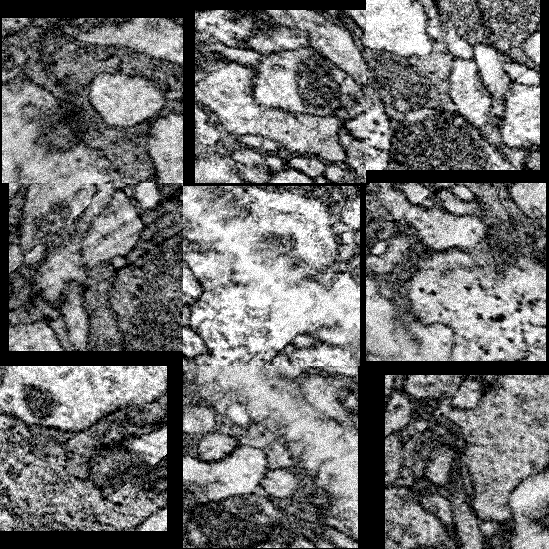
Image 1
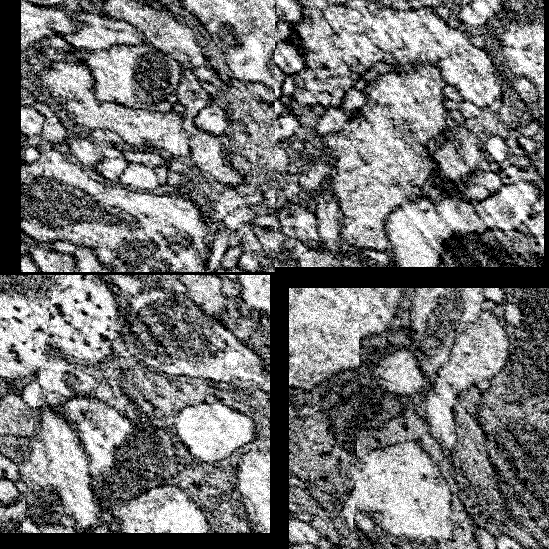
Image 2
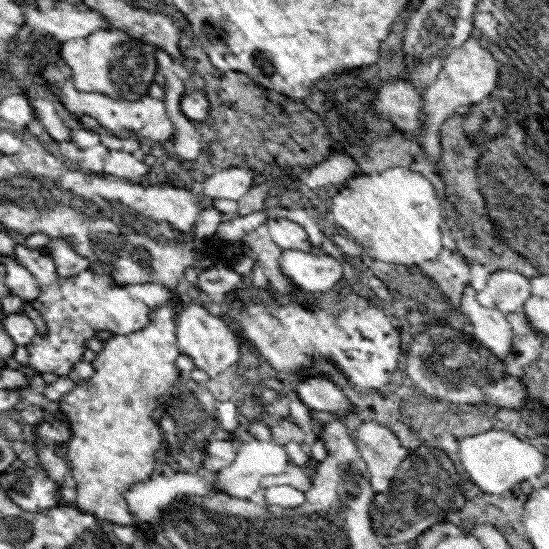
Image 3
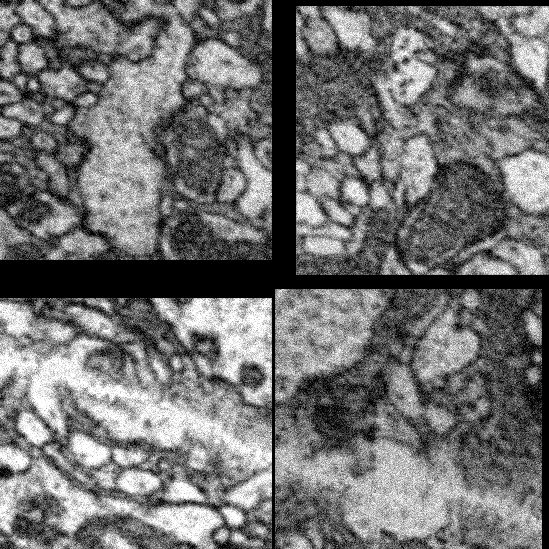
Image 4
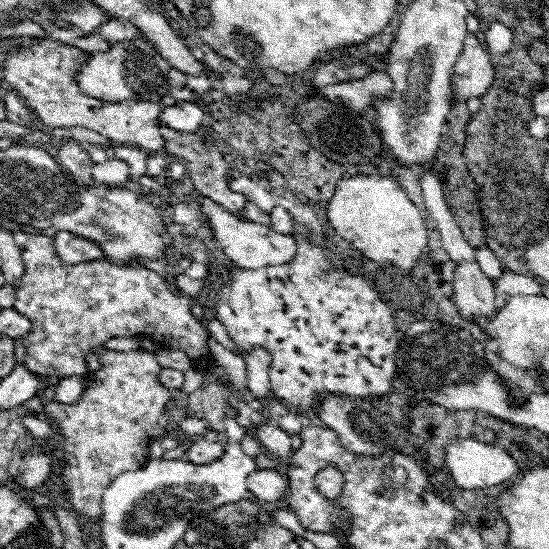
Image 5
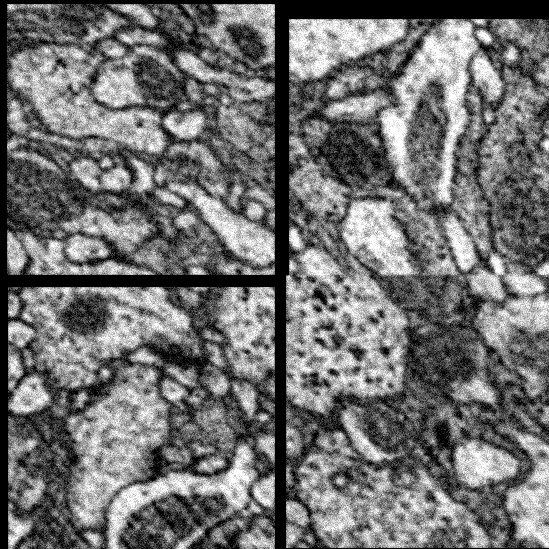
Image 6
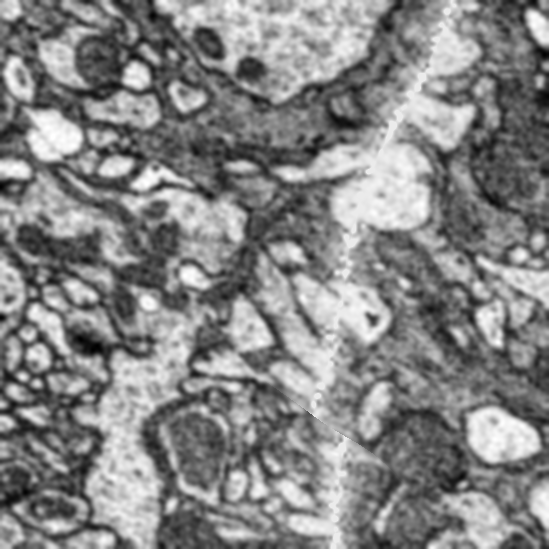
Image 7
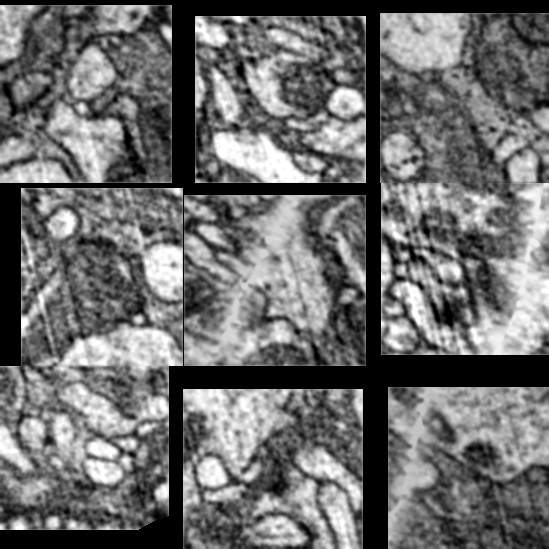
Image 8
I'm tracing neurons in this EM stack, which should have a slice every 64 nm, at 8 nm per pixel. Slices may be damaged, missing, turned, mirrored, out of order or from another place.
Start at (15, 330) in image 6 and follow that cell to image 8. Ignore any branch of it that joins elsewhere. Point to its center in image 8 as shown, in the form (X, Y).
(403, 336)

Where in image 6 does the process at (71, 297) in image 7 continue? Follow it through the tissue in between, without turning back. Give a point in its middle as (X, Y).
(79, 249)

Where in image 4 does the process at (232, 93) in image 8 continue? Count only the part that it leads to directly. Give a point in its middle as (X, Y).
(41, 392)

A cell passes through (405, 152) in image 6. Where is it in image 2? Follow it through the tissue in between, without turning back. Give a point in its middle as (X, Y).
(441, 310)

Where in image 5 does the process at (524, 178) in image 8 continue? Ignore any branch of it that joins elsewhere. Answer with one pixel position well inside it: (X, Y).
(475, 296)

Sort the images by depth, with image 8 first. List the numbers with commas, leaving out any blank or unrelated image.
8, 7, 4, 3, 2, 1, 5, 6

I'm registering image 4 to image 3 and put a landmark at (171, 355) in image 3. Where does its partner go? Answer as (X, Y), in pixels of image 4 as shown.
(180, 83)

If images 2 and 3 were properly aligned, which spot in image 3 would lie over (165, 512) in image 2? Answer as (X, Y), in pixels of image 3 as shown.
(444, 543)

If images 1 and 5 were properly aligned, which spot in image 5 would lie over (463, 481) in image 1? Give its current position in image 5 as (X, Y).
(63, 476)

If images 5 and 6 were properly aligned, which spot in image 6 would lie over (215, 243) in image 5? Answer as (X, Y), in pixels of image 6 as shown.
(222, 247)

